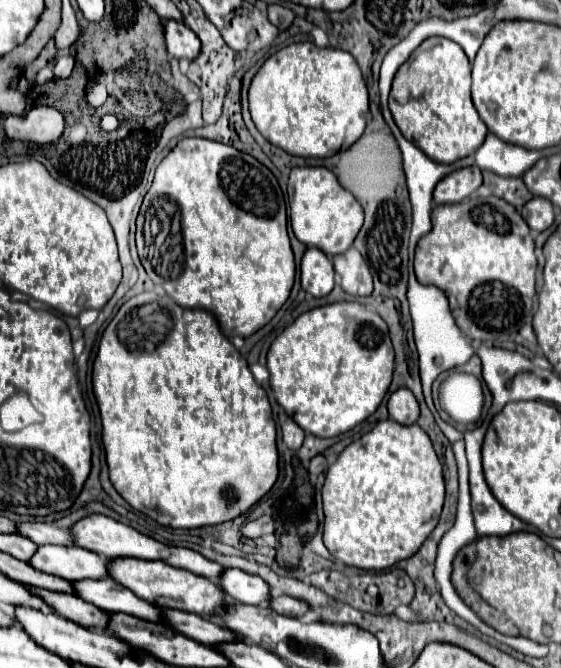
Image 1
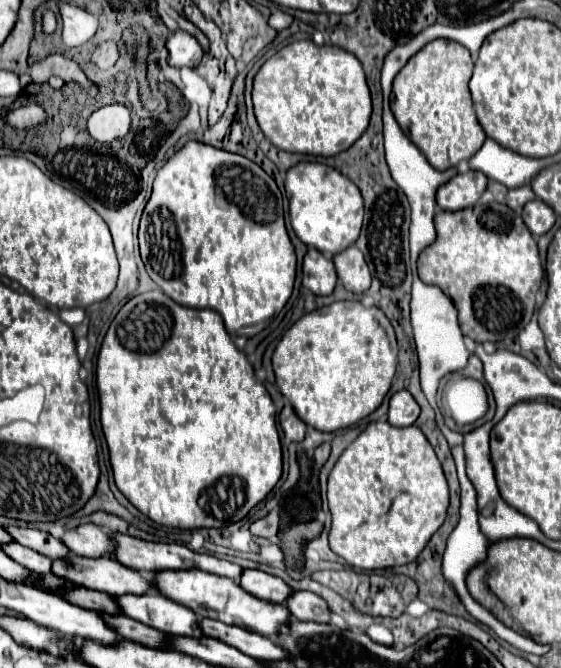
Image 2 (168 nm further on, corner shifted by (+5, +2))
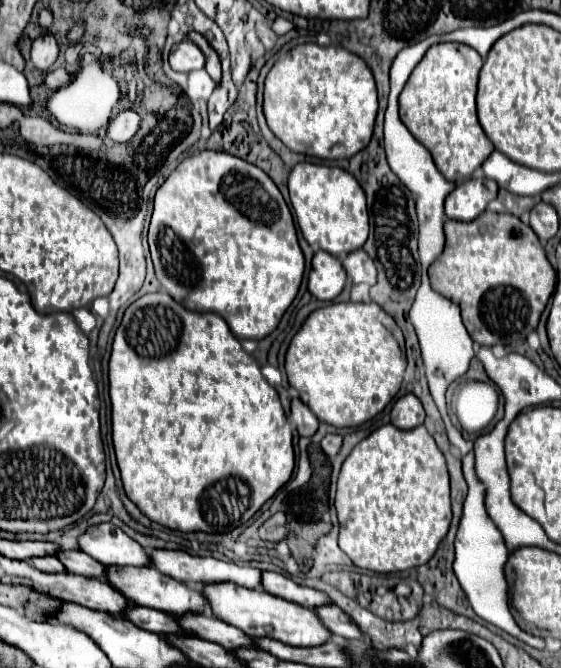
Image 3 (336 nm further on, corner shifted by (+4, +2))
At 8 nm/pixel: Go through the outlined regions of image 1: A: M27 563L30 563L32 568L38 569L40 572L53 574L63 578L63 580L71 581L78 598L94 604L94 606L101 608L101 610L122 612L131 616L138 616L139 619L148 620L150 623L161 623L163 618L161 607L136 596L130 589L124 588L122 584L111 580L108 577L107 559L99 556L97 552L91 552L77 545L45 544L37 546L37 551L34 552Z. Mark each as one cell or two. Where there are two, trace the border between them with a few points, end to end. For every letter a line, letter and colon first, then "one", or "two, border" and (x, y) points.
A: two, border (107, 576), (77, 579), (72, 582)

